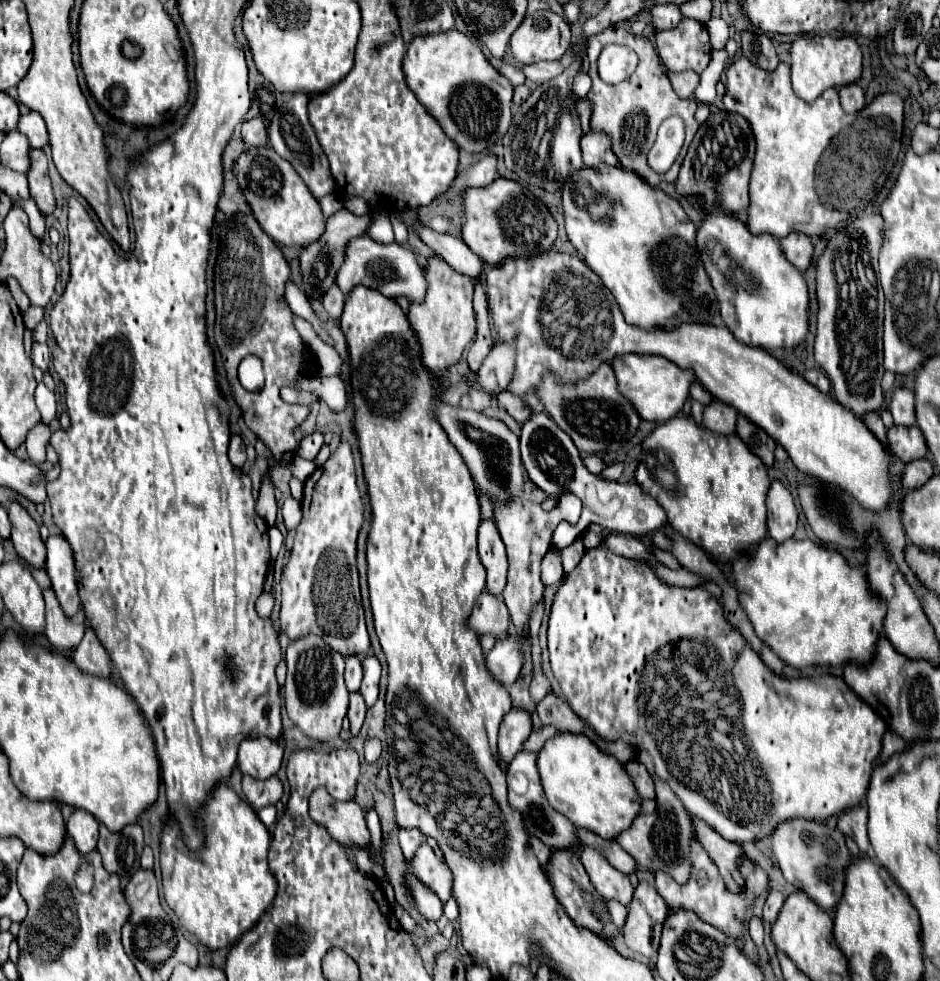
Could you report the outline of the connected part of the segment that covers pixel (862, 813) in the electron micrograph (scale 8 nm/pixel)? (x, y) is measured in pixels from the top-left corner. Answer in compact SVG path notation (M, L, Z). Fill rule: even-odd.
M856 806L850 808L842 814L838 814L838 830L846 836L850 836L862 854L870 852L870 842L868 842L868 834L866 834L866 822L868 822L868 810L866 806Z

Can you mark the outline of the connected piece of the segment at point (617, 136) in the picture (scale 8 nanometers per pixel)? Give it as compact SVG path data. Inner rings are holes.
M614 24L610 28L606 28L602 34L594 34L590 36L588 40L588 58L590 58L590 78L592 78L592 90L588 92L588 100L592 102L594 110L592 110L592 130L598 130L598 132L606 132L612 136L612 148L614 148L614 154L618 156L620 164L628 170L634 170L638 172L640 176L648 178L648 182L652 186L658 186L660 182L676 182L676 176L680 172L680 166L682 162L676 162L666 174L656 174L650 164L648 164L648 152L650 148L654 146L656 142L656 132L658 132L658 126L670 118L670 116L680 116L686 124L686 146L692 142L694 134L698 132L700 124L696 122L694 114L696 114L696 100L682 100L668 76L666 76L666 70L662 66L662 60L656 52L656 48L644 38L644 36L634 36L630 32L626 32L622 26ZM608 44L622 44L622 46L628 46L632 48L636 54L638 54L638 68L636 72L632 74L632 78L624 80L622 84L616 84L616 86L610 86L610 84L604 84L600 78L598 78L598 72L596 72L596 60L598 60L598 54L602 52L604 46ZM644 80L654 80L652 86L648 86Z

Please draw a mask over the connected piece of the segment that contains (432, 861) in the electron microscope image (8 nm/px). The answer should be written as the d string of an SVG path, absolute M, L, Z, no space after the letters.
M420 846L418 854L410 860L414 874L430 888L438 894L438 898L442 902L446 902L452 896L452 872L446 866L442 856L436 856L436 852L430 846Z

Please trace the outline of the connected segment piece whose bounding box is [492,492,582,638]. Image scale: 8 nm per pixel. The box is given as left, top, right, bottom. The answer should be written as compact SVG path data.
M566 492L564 496L558 498L558 504L550 512L544 512L538 504L530 504L524 498L518 498L518 504L510 504L510 508L498 508L498 504L492 504L492 506L494 506L494 520L502 534L502 540L508 552L508 562L510 562L508 584L504 588L504 602L510 610L510 618L518 634L528 638L532 608L542 600L542 594L544 594L544 586L540 582L540 560L548 552L550 538L562 520L568 520L570 524L578 524L582 502L574 494Z

